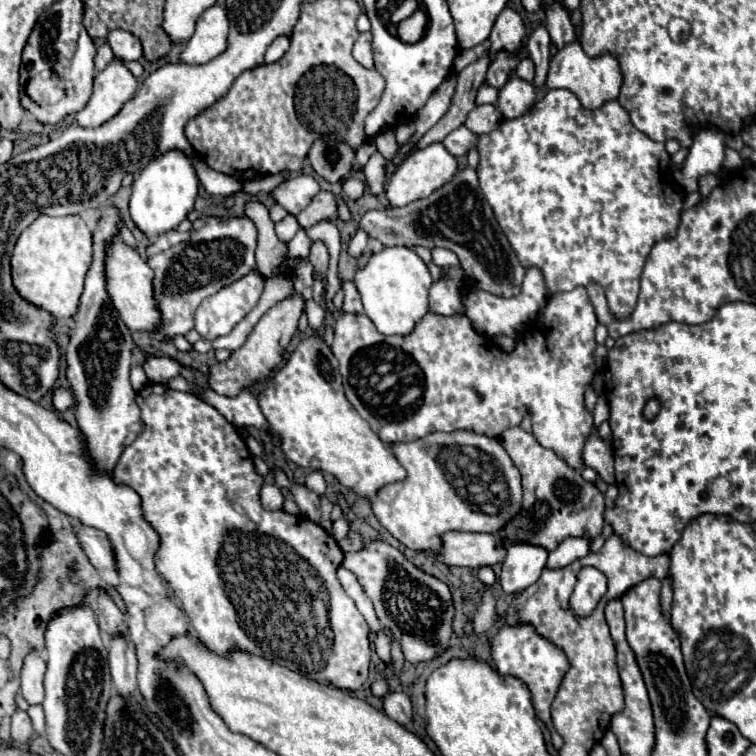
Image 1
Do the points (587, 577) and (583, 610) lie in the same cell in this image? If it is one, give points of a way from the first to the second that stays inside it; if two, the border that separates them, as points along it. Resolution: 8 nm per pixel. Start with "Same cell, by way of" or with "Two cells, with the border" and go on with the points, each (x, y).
Same cell, by way of (582, 609)

